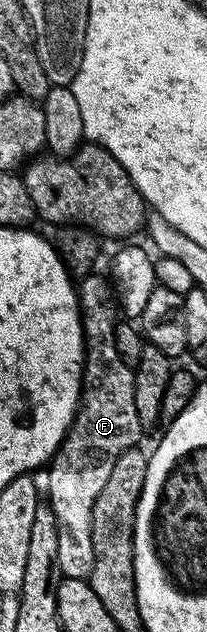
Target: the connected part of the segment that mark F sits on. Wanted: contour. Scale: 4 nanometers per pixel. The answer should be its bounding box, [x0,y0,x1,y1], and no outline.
[45,274,141,580]

